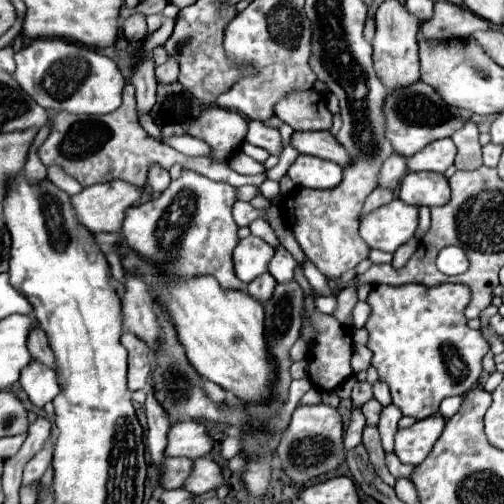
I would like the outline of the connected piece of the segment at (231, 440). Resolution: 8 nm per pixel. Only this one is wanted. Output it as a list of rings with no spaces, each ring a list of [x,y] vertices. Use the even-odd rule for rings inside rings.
[[[228,436],[228,438],[222,442],[220,454],[222,454],[224,460],[230,460],[230,458],[234,458],[234,456],[238,454],[238,450],[240,450],[240,438],[238,438],[238,436]]]

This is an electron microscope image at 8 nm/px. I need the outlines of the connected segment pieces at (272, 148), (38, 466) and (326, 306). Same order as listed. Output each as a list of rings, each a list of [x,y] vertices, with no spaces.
[[[252,120],[248,124],[248,134],[246,134],[246,142],[260,146],[264,150],[268,150],[270,154],[280,154],[282,152],[282,142],[280,142],[280,132],[278,128],[270,128],[264,122]]]
[[[48,442],[48,444],[26,464],[26,468],[24,468],[24,478],[22,478],[22,486],[28,486],[28,484],[32,484],[32,482],[38,482],[50,462],[52,462],[52,444]]]
[[[320,296],[320,298],[316,298],[316,306],[322,314],[332,314],[336,308],[336,298],[334,296]]]

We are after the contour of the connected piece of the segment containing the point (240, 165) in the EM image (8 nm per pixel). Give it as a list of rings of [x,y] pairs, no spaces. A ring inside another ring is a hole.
[[[242,150],[236,152],[236,154],[232,154],[232,156],[228,158],[228,164],[232,166],[232,170],[236,170],[236,172],[240,172],[240,174],[246,174],[246,176],[248,176],[248,174],[260,174],[260,172],[266,170],[260,162],[252,160],[252,158],[246,156]]]

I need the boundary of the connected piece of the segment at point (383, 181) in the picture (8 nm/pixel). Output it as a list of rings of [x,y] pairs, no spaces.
[[[392,154],[392,156],[382,164],[382,168],[380,168],[378,188],[396,190],[404,174],[406,174],[406,160],[400,158],[398,154]]]

